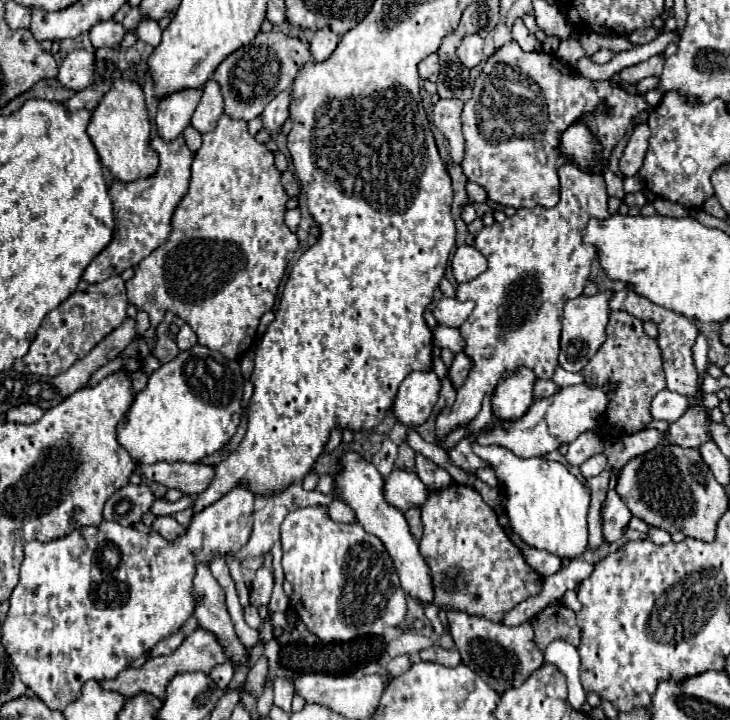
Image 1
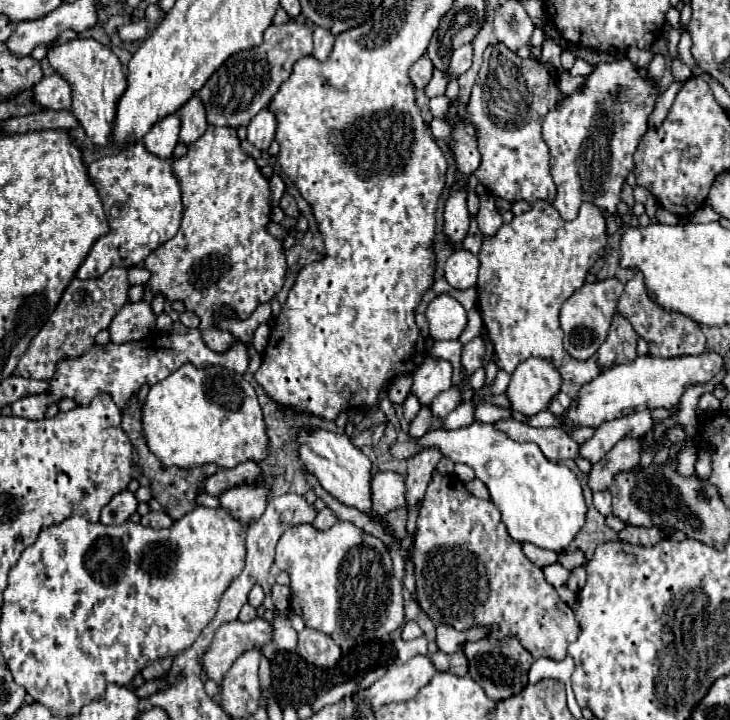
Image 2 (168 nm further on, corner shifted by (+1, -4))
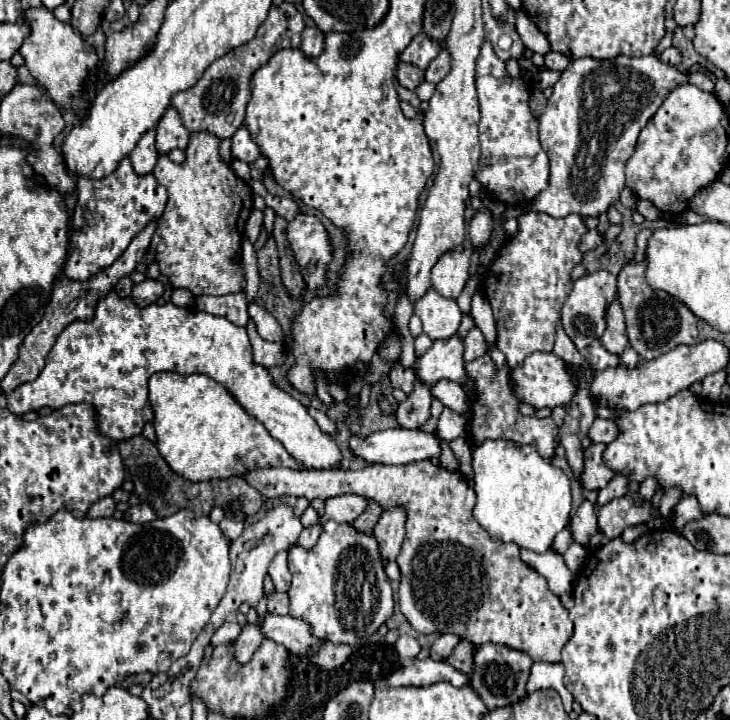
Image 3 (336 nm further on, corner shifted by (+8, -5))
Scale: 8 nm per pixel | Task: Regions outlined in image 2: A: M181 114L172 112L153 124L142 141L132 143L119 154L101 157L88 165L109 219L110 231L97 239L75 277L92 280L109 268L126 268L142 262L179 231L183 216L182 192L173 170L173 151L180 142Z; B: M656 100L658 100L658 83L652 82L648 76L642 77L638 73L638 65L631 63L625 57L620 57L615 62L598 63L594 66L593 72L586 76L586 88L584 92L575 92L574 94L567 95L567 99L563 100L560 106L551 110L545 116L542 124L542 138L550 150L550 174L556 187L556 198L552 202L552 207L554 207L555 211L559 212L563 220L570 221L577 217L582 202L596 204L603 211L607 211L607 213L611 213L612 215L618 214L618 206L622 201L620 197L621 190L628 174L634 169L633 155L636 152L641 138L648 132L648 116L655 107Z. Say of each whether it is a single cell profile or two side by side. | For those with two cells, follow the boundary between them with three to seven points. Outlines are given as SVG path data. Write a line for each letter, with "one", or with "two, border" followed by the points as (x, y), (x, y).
A: two, border (142, 141), (152, 153), (160, 157), (172, 157)
B: one

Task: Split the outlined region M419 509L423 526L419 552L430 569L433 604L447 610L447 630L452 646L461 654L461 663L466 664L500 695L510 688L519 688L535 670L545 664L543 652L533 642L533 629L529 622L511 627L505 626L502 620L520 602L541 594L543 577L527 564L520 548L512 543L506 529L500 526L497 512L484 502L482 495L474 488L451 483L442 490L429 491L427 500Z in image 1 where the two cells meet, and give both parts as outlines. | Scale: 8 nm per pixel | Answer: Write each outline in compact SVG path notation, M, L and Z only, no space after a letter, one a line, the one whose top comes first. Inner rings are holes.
M451 483L442 490L429 491L427 500L419 509L423 526L419 552L430 569L434 606L502 623L503 616L520 602L541 594L543 577L527 564L520 548L512 543L506 529L500 526L497 512L484 502L474 488Z
M447 611L447 620L452 646L460 652L461 663L466 664L500 695L510 688L519 688L535 670L545 664L543 652L533 642L533 629L529 622L511 627L456 611Z

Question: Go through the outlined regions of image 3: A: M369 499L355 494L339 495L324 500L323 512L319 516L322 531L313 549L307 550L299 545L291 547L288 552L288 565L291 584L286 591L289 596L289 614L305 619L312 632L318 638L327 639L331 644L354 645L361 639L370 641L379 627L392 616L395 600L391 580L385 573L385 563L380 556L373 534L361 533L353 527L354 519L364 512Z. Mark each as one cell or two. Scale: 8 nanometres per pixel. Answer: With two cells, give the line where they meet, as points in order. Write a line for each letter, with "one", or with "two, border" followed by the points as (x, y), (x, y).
A: two, border (351, 524), (331, 519), (322, 526)

